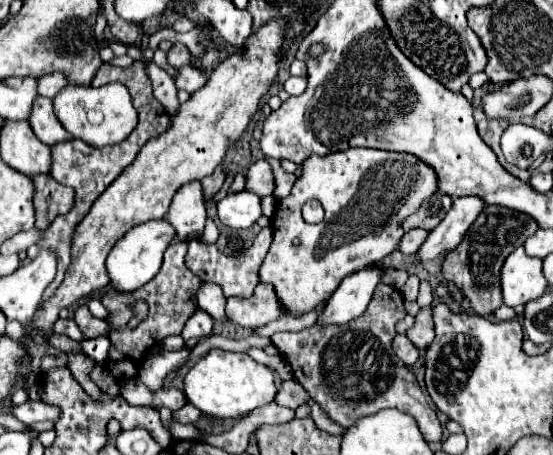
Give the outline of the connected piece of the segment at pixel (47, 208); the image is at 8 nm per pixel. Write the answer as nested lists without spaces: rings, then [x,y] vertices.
[[[36,175],[36,229],[46,229],[58,215],[64,215],[74,205],[74,191],[60,185],[50,175]]]

